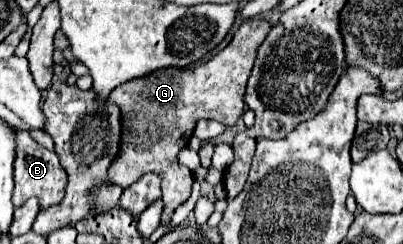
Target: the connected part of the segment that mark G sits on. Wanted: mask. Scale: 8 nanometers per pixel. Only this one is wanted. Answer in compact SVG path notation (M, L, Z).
M245 20L233 36L233 40L209 62L195 68L171 66L155 70L147 76L133 78L117 86L109 94L109 98L121 106L123 114L121 154L117 156L117 160L113 160L109 168L109 178L113 184L129 188L133 182L137 182L137 178L141 178L147 172L161 174L162 201L165 202L161 224L167 224L175 208L191 196L193 174L189 168L177 164L179 150L187 146L197 120L225 120L229 122L229 128L235 126L235 122L243 114L245 84L255 62L257 46L261 46L269 30L271 24L267 20Z

